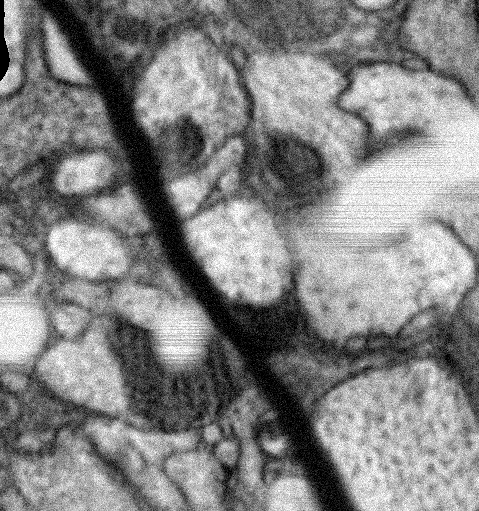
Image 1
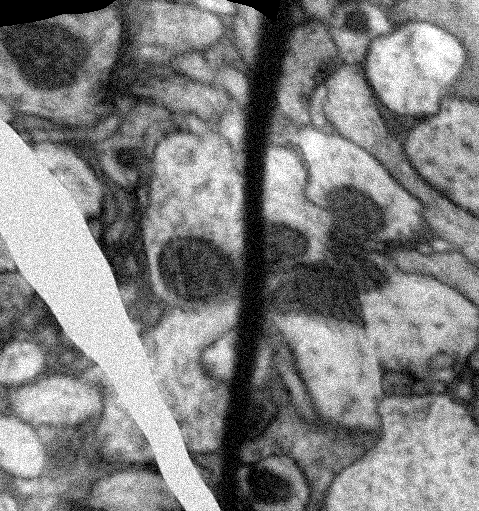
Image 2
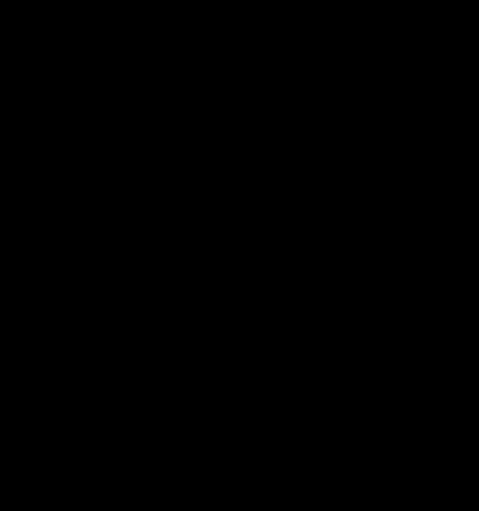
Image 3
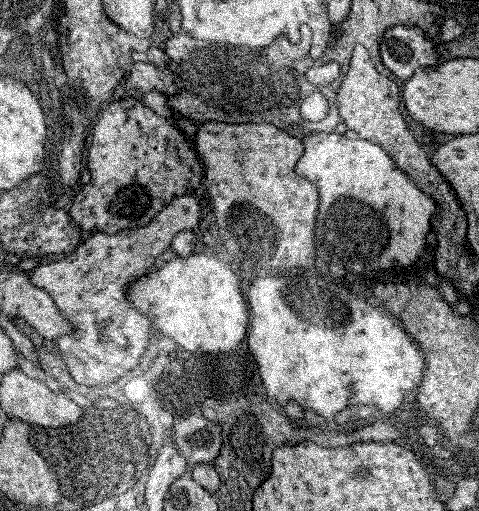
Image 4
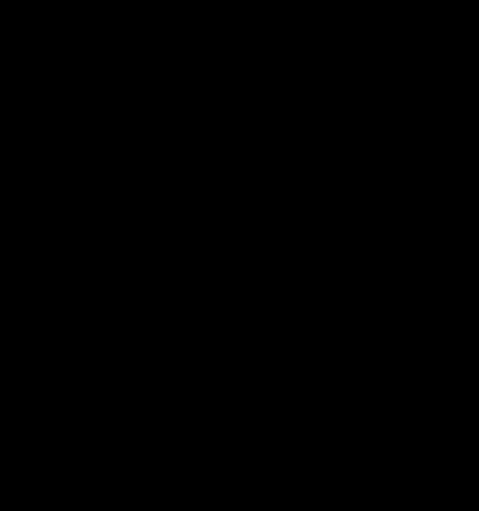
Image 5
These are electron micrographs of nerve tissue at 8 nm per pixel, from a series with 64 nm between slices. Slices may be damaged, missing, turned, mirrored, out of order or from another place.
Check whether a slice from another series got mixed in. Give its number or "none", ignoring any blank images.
none

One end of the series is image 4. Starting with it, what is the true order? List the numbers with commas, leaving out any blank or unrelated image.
4, 1, 2

